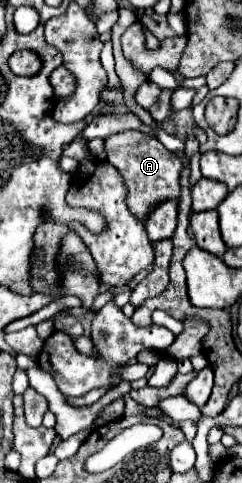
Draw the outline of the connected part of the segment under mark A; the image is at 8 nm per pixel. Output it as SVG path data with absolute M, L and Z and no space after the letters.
M118 132L116 136L104 138L104 152L106 160L122 174L128 190L126 204L140 222L146 222L148 214L164 200L180 198L180 172L184 164L158 138L144 132Z

